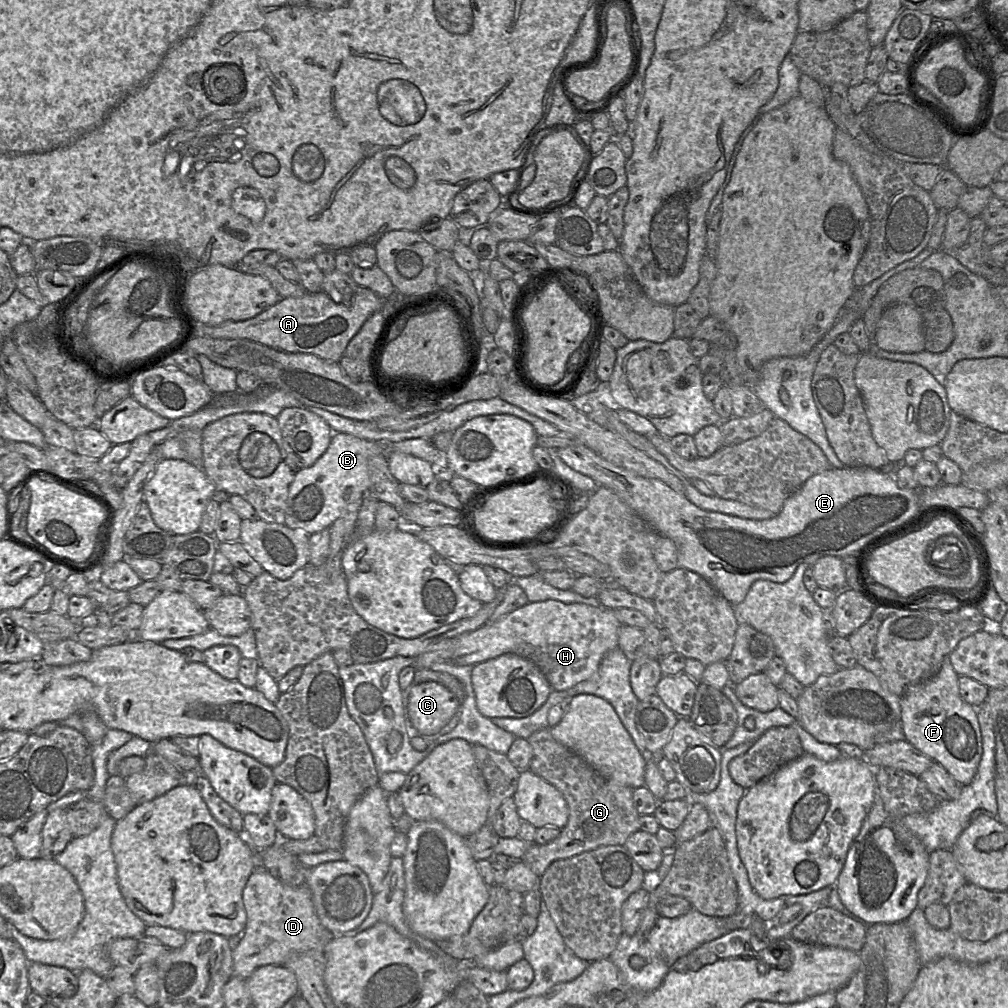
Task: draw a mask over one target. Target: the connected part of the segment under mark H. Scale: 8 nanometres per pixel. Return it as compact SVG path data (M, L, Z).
M558 600L529 602L495 623L459 635L454 639L454 652L450 661L458 666L476 665L503 654L516 654L531 660L538 666L555 691L567 690L589 679L598 669L603 657L618 647L618 631L621 623L615 609L595 607L584 603L566 604Z

